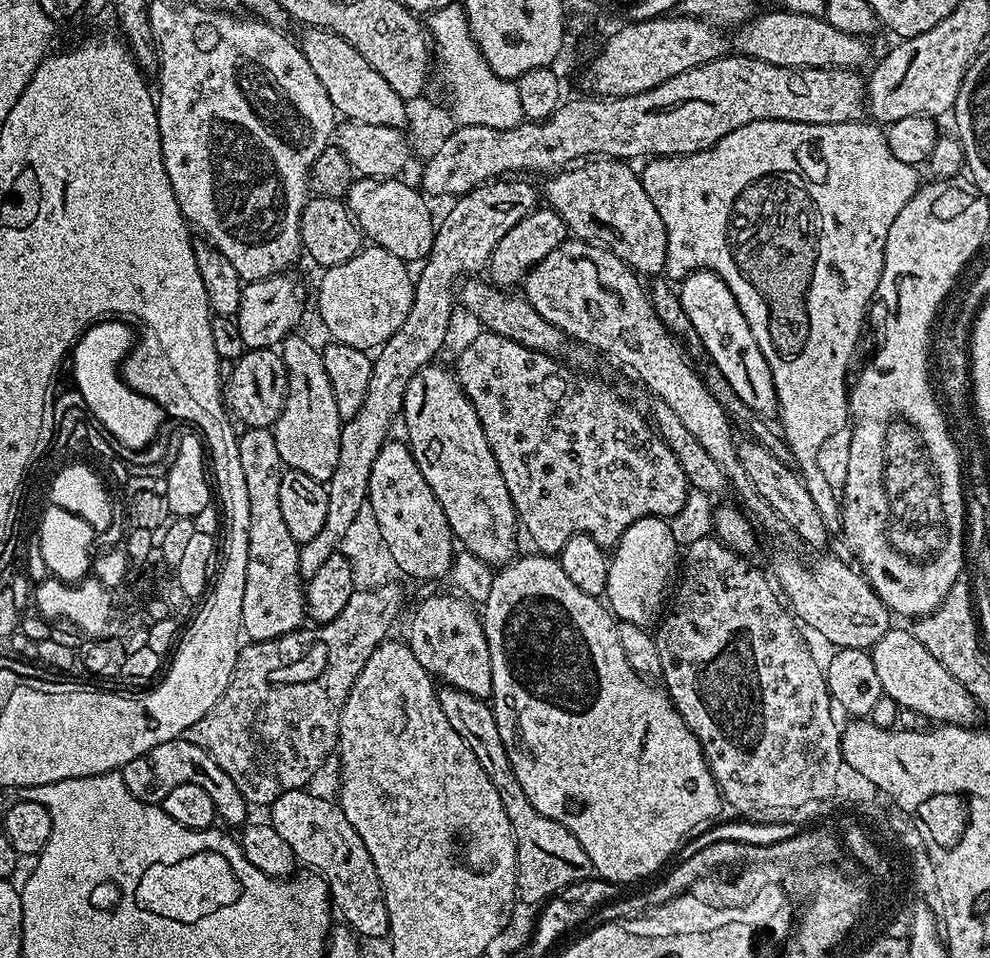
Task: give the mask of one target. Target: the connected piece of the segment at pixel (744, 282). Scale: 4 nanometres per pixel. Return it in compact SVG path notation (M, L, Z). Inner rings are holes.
M759 120L758 122L750 122L746 126L738 126L738 130L734 130L730 134L726 134L717 144L710 148L704 148L701 152L695 152L689 156L657 156L649 159L644 170L639 173L642 186L645 187L646 194L650 196L650 202L657 207L658 214L661 215L662 222L665 223L668 241L666 242L666 260L665 269L666 276L669 281L679 282L688 275L689 272L700 269L709 272L717 272L722 279L730 286L730 290L734 294L734 298L738 302L738 306L742 310L742 314L746 314L746 322L750 322L750 330L754 330L754 338L758 342L758 350L762 350L762 354L766 358L766 362L772 371L774 378L774 386L776 387L776 403L778 405L778 416L850 416L848 410L849 389L844 388L844 379L848 376L848 363L852 360L852 351L856 348L856 343L860 340L860 323L865 323L866 313L869 311L870 305L873 303L876 295L876 287L878 286L878 278L882 274L882 262L884 261L884 247L886 246L886 234L890 234L890 226L894 226L894 218L898 218L898 210L902 210L902 206L906 206L906 202L910 202L910 198L918 187L918 179L916 180L917 169L906 162L898 162L898 158L894 158L894 154L888 145L887 135L875 123L872 122L853 122L850 124L795 124L794 122L786 122L785 120Z

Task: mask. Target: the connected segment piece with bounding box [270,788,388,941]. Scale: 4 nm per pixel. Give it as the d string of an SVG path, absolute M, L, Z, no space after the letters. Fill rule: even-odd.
M299 788L298 790L290 790L286 794L282 794L270 806L270 823L274 826L274 830L278 830L282 842L290 845L290 850L294 850L297 861L301 865L304 864L305 869L311 870L315 875L323 876L328 884L328 895L334 905L335 911L338 913L345 925L356 933L357 937L365 938L369 936L372 940L384 940L388 935L388 911L386 910L386 902L382 894L382 886L378 878L378 870L374 870L374 858L370 858L370 850L366 850L366 842L362 842L362 838L358 834L358 830L354 830L354 826L350 826L350 822L346 822L346 814L342 814L339 803L323 800L320 796Z

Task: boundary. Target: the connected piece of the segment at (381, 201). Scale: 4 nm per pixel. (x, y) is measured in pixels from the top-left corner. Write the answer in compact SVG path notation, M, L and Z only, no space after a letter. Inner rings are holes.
M373 176L353 179L348 187L346 203L356 225L373 245L385 248L402 261L420 262L427 257L435 238L434 219L428 209L429 201L402 181L400 178L376 180Z

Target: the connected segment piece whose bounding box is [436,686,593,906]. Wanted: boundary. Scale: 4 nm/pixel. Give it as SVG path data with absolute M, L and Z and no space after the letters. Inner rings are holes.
M441 687L436 697L442 706L442 714L458 730L458 734L474 750L474 758L478 758L478 766L486 770L490 782L494 782L494 790L498 790L498 798L502 798L506 818L510 818L510 826L516 843L516 890L521 901L528 904L543 905L552 895L563 893L565 888L580 880L589 879L593 875L590 858L586 858L586 850L582 850L582 842L566 830L566 826L558 826L554 818L546 818L546 814L538 814L526 798L526 790L518 786L518 778L508 760L508 751L502 742L502 734L498 734L498 722L492 713L492 705L488 700L479 700L466 690Z

